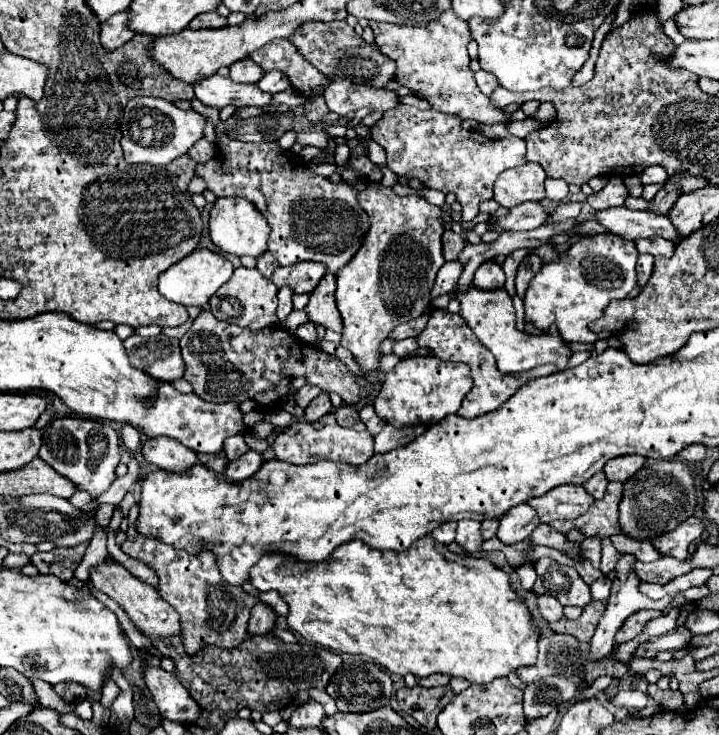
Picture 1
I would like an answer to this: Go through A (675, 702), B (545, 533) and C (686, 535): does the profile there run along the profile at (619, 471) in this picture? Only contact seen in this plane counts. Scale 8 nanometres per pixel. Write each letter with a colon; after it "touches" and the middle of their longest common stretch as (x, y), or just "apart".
A: apart
B: apart
C: apart

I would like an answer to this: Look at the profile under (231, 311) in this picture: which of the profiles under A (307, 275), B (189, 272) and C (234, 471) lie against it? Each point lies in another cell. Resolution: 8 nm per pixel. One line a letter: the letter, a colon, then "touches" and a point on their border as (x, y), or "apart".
A: touches (274, 283)
B: touches (221, 285)
C: apart

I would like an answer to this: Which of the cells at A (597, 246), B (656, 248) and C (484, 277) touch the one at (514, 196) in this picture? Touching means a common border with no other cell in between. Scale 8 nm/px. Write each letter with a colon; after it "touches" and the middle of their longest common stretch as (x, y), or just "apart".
A: apart
B: apart
C: apart

